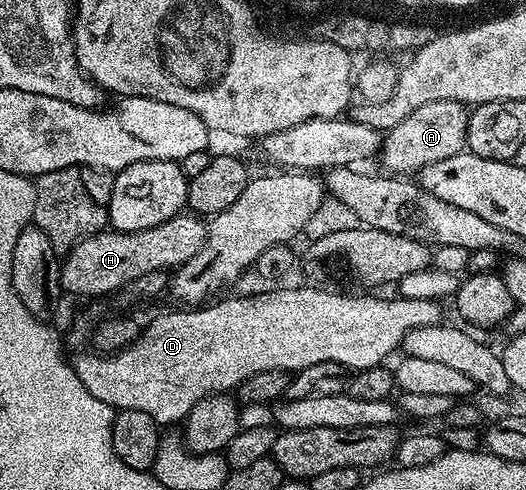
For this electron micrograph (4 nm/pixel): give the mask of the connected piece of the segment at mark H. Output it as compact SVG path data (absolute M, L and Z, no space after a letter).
M183 212L156 228L140 232L125 234L107 228L101 234L91 234L89 238L83 238L81 242L71 245L68 250L70 255L61 259L62 289L67 295L83 294L86 298L96 298L100 294L110 294L121 286L129 287L130 282L148 272L173 271L200 252L205 244L206 232L207 223L201 217Z

